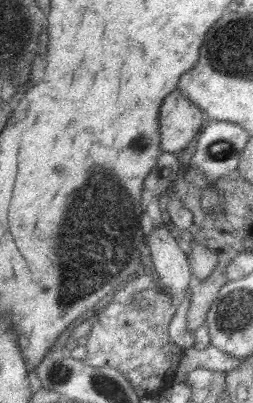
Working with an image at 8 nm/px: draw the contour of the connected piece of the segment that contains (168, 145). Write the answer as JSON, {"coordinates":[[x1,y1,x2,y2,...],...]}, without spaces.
{"coordinates":[[179,89,163,101,159,122,163,134,163,150,178,154,188,147,196,133,204,125,204,113,200,107]]}

